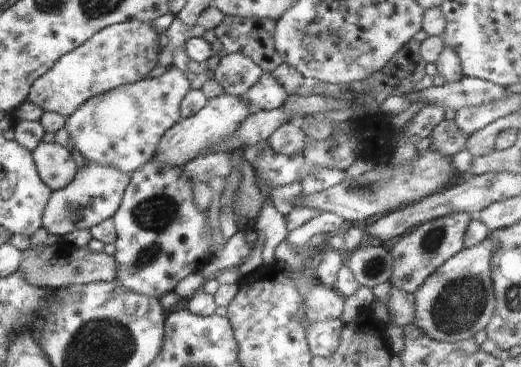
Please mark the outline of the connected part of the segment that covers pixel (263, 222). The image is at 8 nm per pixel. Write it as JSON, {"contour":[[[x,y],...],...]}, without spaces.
{"contour":[[[268,200],[264,202],[260,209],[259,217],[256,218],[254,228],[259,235],[266,236],[266,241],[262,248],[263,265],[270,267],[272,258],[274,258],[274,249],[280,242],[286,240],[289,234],[286,227],[286,215],[279,213],[274,205],[270,204]]]}

